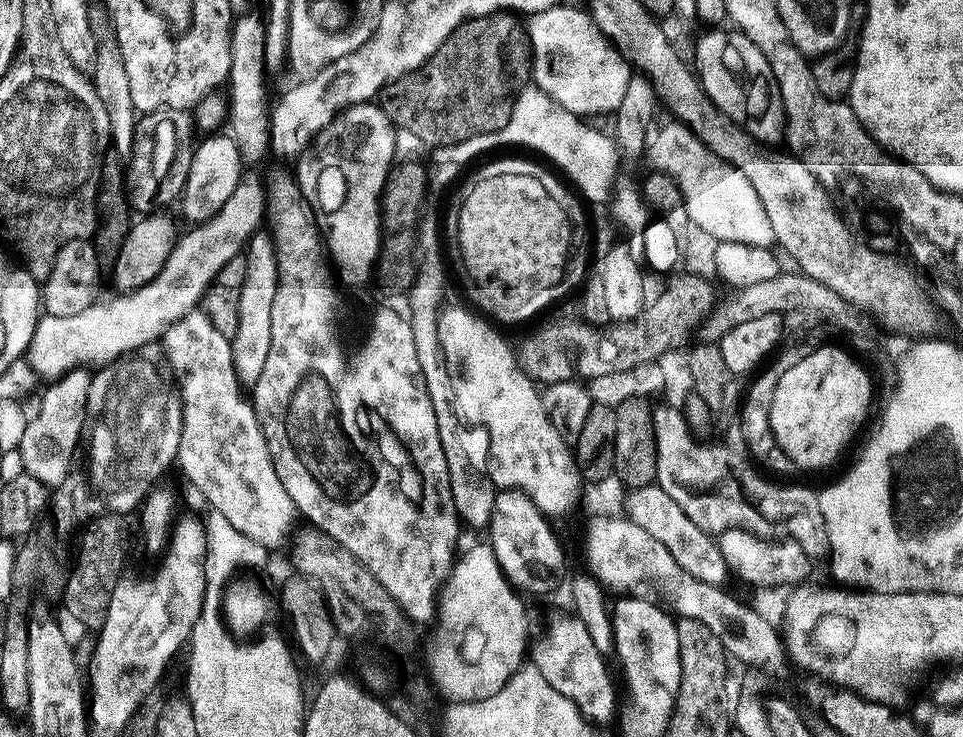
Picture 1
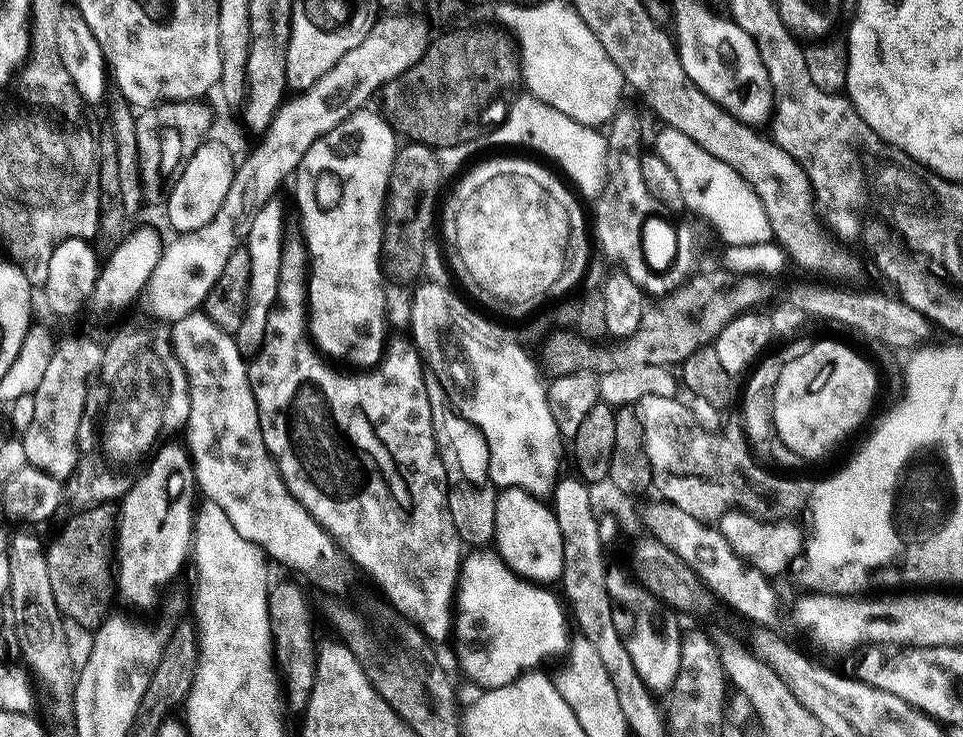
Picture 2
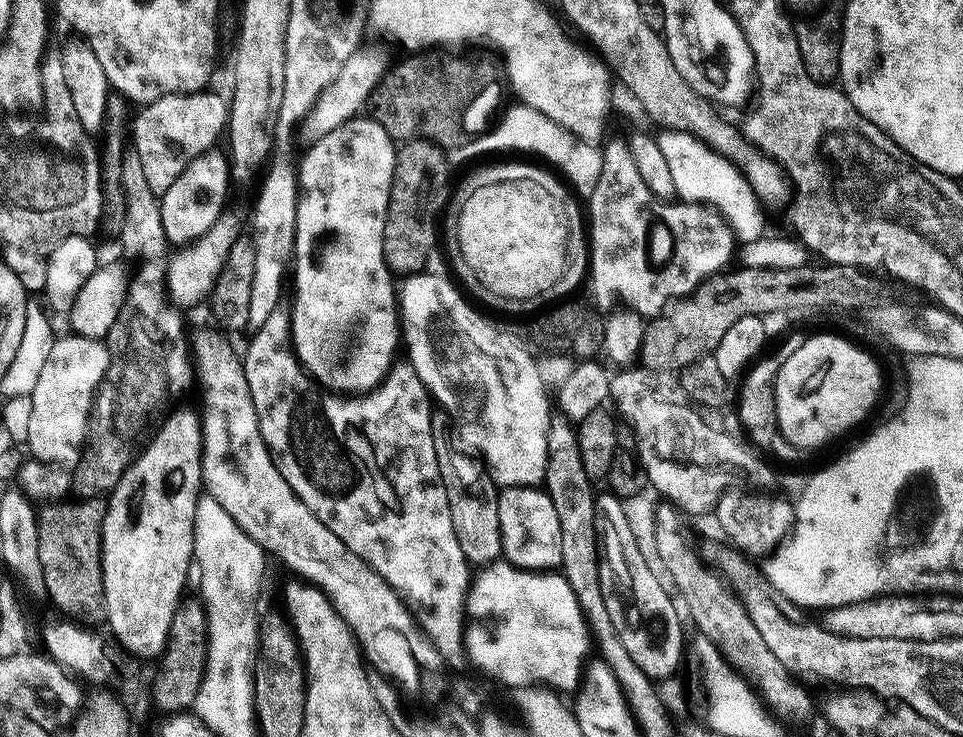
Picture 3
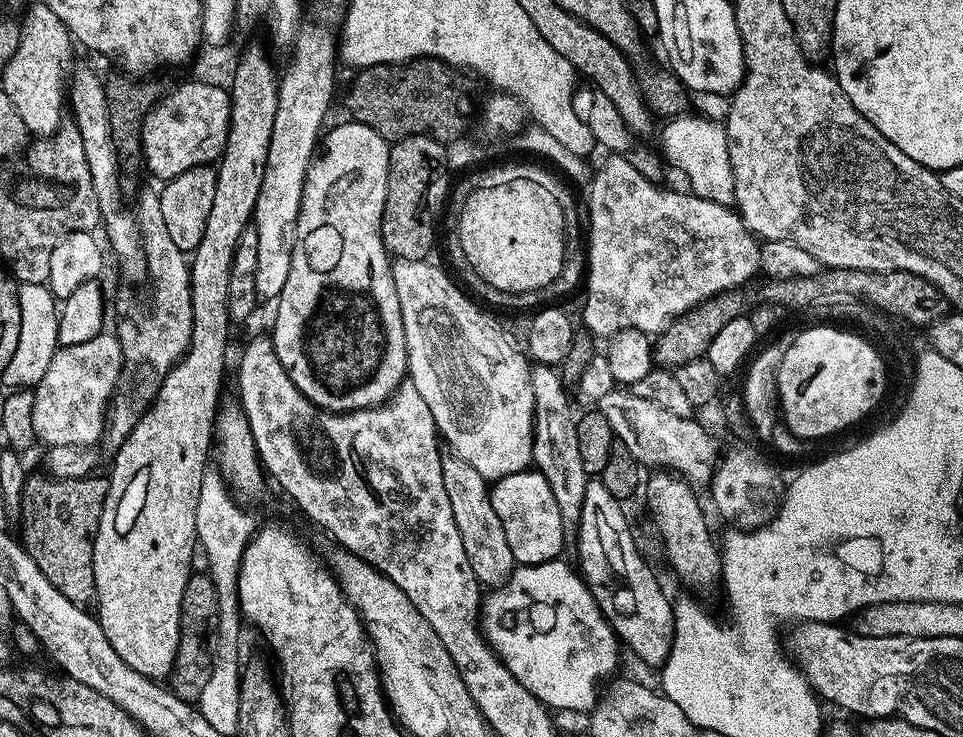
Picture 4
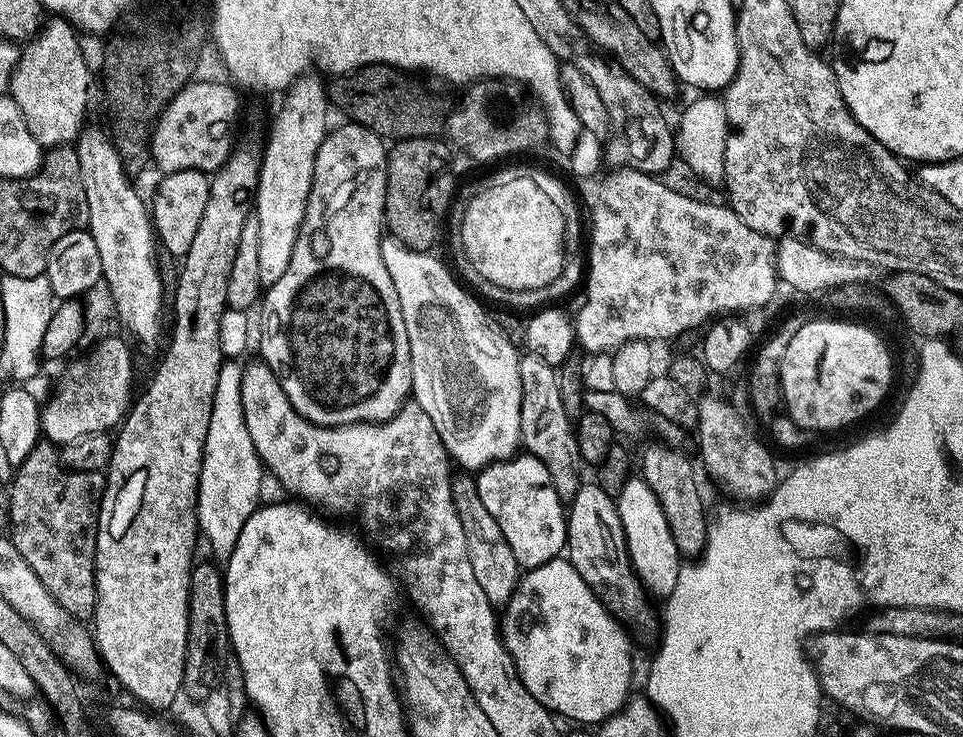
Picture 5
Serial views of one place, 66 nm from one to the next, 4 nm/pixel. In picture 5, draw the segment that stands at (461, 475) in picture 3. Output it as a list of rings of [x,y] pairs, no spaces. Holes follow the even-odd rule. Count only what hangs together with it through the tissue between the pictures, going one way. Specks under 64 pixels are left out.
[[[453,475],[452,497],[454,510],[458,510],[458,522],[462,522],[462,530],[466,533],[466,550],[470,550],[470,567],[474,569],[486,598],[490,598],[494,606],[508,604],[514,590],[520,584],[522,569],[514,558],[514,550],[510,550],[510,542],[506,542],[506,534],[502,534],[498,522],[494,522],[494,518],[490,515],[490,510],[486,510],[482,498],[478,498],[476,481],[471,475]]]

